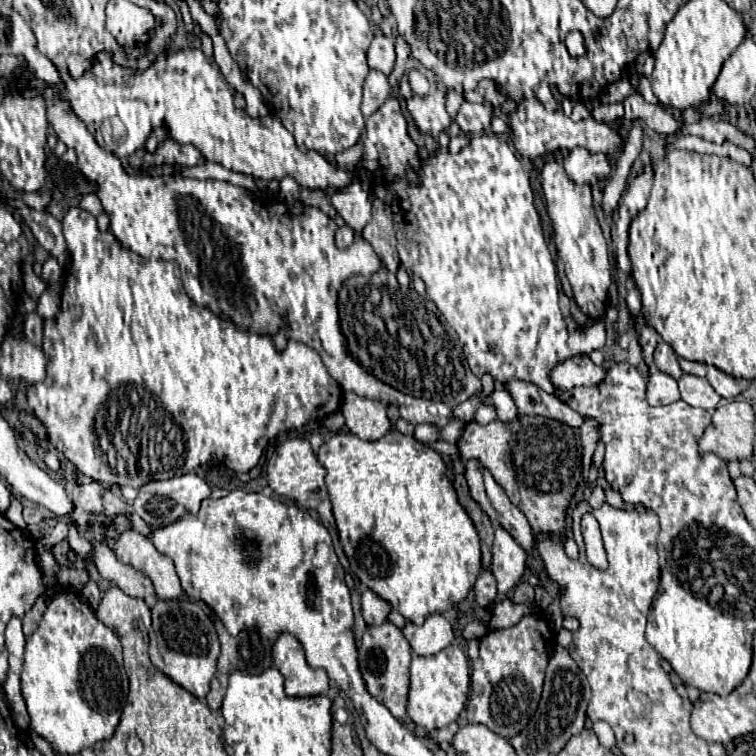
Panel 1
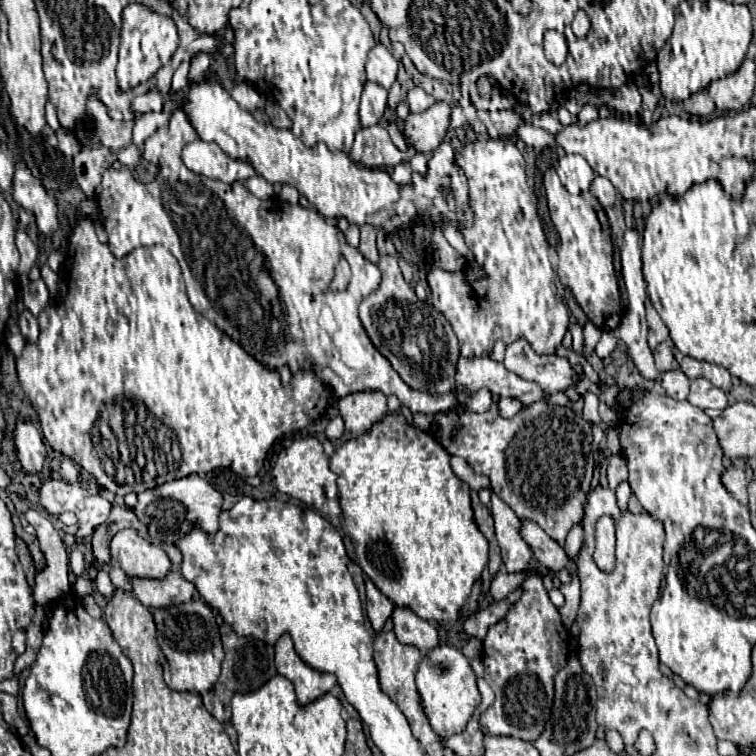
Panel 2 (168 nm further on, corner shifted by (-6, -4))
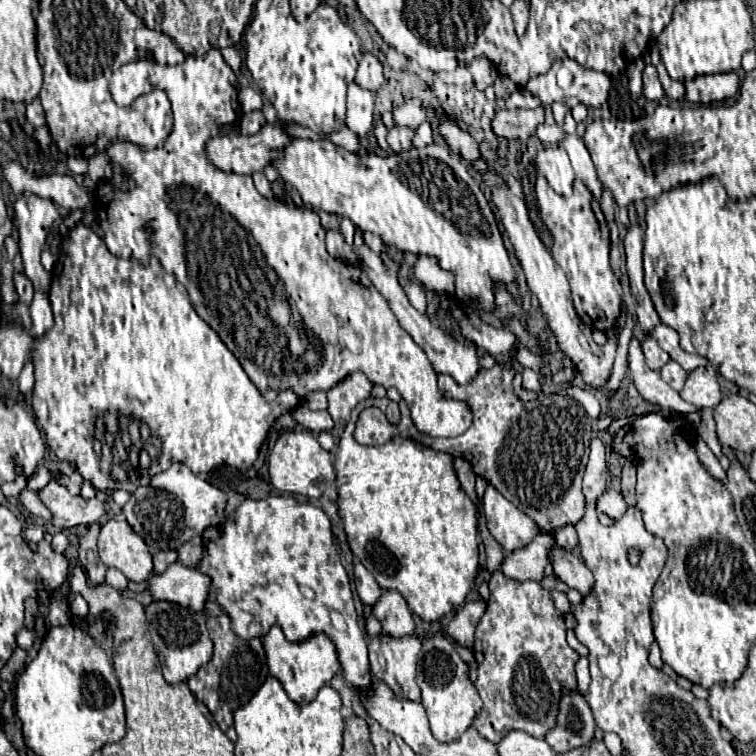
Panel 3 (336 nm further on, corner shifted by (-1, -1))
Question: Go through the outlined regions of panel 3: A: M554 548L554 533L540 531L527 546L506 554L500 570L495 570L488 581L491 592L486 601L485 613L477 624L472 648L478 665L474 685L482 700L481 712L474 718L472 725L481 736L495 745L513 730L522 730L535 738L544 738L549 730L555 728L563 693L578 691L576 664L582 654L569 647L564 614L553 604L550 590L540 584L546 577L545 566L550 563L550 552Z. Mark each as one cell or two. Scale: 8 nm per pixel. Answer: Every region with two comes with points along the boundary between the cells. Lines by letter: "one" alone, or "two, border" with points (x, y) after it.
A: two, border (500, 568), (512, 579), (536, 580), (539, 582)

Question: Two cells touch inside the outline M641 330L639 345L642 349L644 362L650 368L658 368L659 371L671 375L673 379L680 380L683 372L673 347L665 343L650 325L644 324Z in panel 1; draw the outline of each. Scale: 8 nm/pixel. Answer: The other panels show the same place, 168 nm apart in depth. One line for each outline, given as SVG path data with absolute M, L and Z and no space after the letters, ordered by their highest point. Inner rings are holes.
M644 324L639 334L639 345L642 349L642 355L644 362L653 367L653 354L659 342L659 334L650 325Z
M659 338L657 347L653 354L653 367L658 368L663 373L668 373L673 379L680 380L682 368L679 365L679 358L674 353L673 347Z

